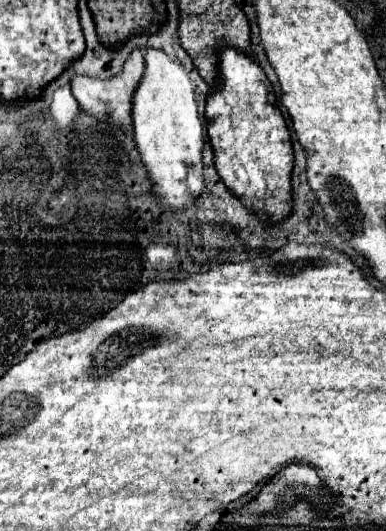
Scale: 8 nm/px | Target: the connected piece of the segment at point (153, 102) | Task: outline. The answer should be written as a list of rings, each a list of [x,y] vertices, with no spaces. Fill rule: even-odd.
[[[146,47],[144,75],[132,97],[134,139],[142,161],[168,209],[184,209],[202,193],[202,121],[186,67],[166,51]]]

